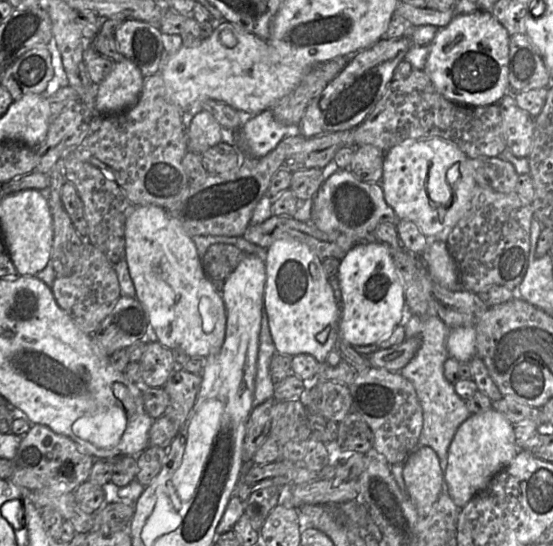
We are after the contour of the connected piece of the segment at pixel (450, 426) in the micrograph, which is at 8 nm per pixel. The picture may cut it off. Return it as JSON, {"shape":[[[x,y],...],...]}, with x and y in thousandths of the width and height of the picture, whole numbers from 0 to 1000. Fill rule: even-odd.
{"shape":[[[743,577],[731,601],[734,619],[759,615],[763,621],[752,650],[723,678],[723,685],[750,711],[763,747],[765,780],[754,817],[774,817],[788,828],[799,866],[801,899],[807,899],[810,822],[830,780],[852,760],[841,734],[825,720],[821,705],[803,689],[803,665],[812,656],[807,625],[814,601],[790,577]]]}

